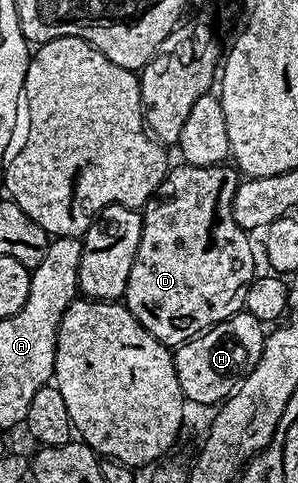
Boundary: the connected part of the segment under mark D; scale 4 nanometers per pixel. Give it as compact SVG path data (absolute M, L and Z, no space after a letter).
M182 163L177 166L171 166L167 170L166 178L158 186L156 195L157 198L163 199L163 203L156 204L157 202L155 202L153 205L147 206L142 215L140 245L136 249L136 257L132 261L132 273L128 273L128 285L126 286L126 294L124 296L125 307L134 314L136 321L140 321L142 328L149 335L156 337L171 349L178 348L181 343L187 343L189 339L195 339L202 332L208 330L209 327L215 327L217 323L223 323L225 319L232 317L237 311L243 310L246 305L248 289L256 278L256 270L254 271L254 247L250 244L251 236L247 232L242 231L240 225L236 225L236 217L232 217L232 197L236 193L240 182L239 172L230 165L201 167L191 163Z

